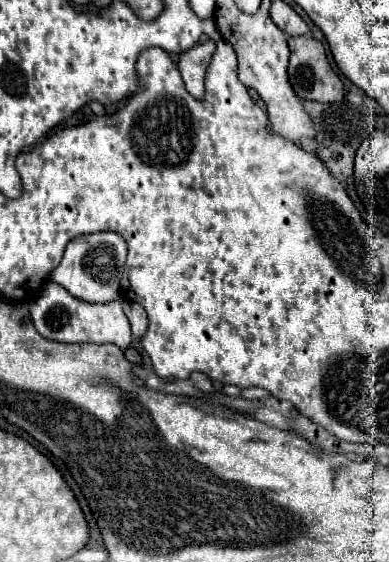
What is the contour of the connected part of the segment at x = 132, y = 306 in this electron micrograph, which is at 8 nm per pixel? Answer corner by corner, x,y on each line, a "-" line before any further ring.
123,301
123,311
131,323
131,329
133,329
133,335
135,337
143,337
145,329
147,329
147,313
145,309
135,303
135,301

